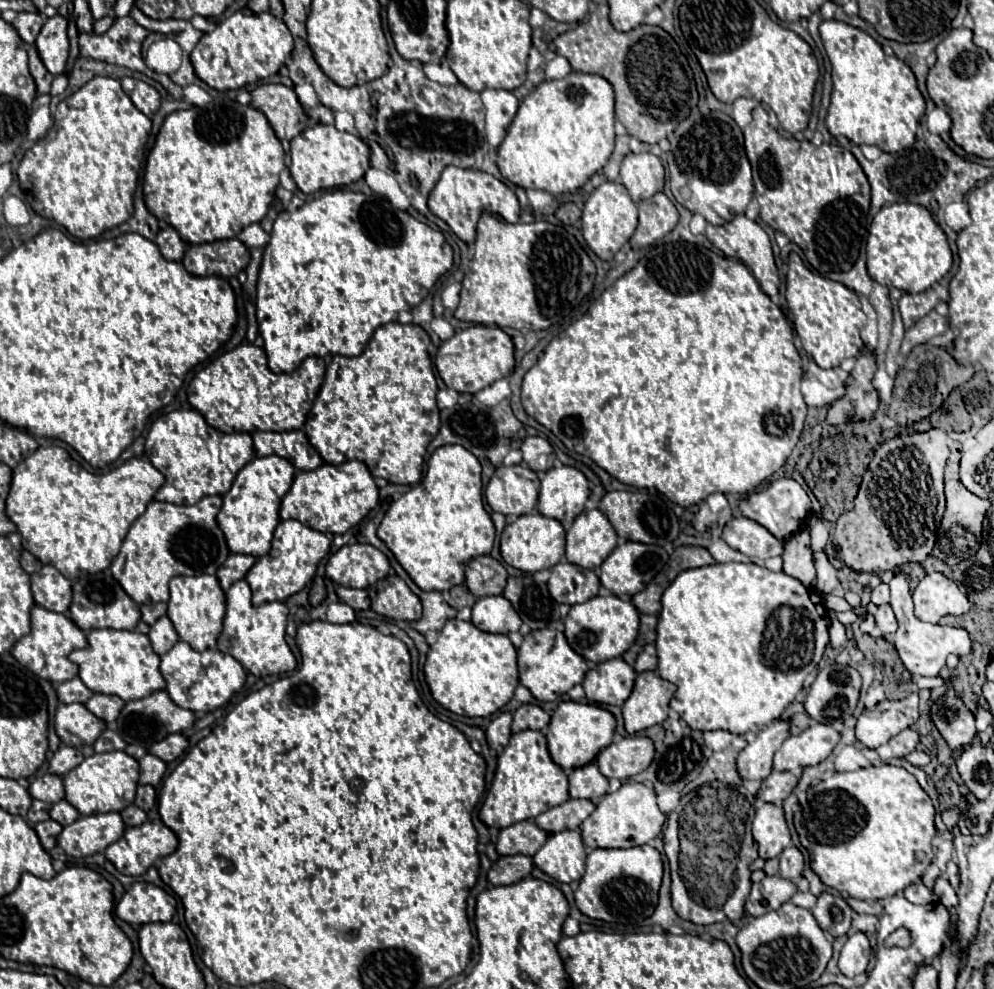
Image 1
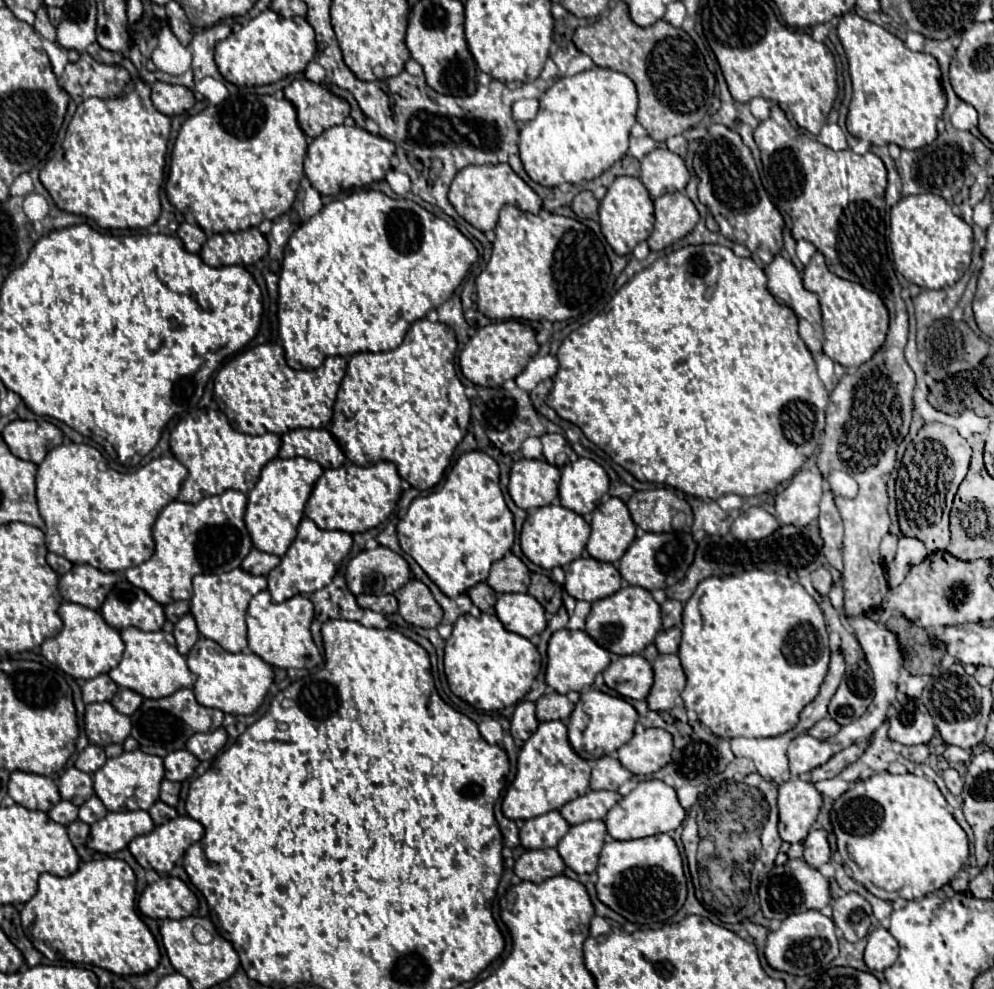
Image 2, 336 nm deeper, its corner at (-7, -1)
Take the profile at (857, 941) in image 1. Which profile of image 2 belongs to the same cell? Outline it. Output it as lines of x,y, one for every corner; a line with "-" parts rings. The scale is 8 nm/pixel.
876,928
868,934
864,962
870,970
886,970
898,958
898,942
886,928

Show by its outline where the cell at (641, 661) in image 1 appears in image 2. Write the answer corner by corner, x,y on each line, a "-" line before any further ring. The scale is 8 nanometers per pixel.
670,628
670,630
660,630
656,640
656,648
660,654
676,654
678,644
680,644
680,628

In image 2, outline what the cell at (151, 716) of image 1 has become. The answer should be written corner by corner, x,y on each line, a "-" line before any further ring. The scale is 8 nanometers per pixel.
182,688
172,696
158,700
144,700
142,706
130,716
132,718
132,738
136,738
142,746
160,746
168,752
182,750
188,738
196,732
212,732
222,726
224,712
200,706
190,688

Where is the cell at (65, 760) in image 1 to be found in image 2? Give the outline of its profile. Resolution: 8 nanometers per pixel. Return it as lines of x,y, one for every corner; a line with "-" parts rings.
90,744
90,746
86,746
86,748
80,752
80,756
78,756
78,760
76,760
74,766
76,766
78,770
82,770
82,772
94,774
104,762
106,762
106,754
104,754
102,746

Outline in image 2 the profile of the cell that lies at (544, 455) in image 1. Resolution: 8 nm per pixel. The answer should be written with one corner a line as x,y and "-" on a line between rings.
559,433
544,434
540,436
542,440
542,448
544,448
544,458
555,466
563,466
567,460
567,455
564,453
564,447
567,445
567,440

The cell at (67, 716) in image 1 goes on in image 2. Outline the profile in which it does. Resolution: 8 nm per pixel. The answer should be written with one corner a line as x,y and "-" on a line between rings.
94,702
86,704
84,714
84,730
92,744
108,746
108,744
122,744
130,734
130,718
114,710
110,702

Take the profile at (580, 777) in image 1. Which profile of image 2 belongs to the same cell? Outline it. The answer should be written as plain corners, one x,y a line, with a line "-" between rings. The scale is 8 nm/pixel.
602,756
594,762
592,778
590,778
590,790
616,792
630,778
632,778
632,774
614,756

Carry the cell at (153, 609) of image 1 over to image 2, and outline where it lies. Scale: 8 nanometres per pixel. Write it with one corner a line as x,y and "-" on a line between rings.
172,602
172,604
168,604
168,606
164,606
164,614
166,614
166,620
170,620
170,622
178,622
178,618
182,618
184,614
188,614
188,610
190,610
190,606
188,606
188,602

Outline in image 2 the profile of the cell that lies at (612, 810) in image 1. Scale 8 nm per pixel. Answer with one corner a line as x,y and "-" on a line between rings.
644,780
628,796
616,802
614,808
608,810
604,824
606,824
608,836
612,836
614,840
636,840
636,838
646,838
646,836
676,830
684,822
684,818
686,818
686,812
678,804
674,788
666,786
660,780

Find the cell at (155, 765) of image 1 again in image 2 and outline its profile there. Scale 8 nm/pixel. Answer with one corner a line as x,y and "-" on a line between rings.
176,750
170,752
164,758
164,768
166,768
166,778
172,782
182,782
188,776
192,776
194,768
198,766
198,760
188,752
188,750

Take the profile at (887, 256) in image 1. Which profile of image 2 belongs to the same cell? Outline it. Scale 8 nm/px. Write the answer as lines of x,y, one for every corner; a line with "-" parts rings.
936,194
902,198
890,210
890,246
896,270
920,288
954,286
970,266
972,228
952,212
950,204

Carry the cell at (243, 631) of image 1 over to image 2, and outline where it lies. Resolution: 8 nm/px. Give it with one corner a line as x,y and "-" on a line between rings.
268,590
258,592
248,606
246,626
248,626
248,648
260,656
264,662
276,668
314,668
322,662
322,656
310,636
310,622
314,618
312,602
306,596
294,596
282,604
270,600

